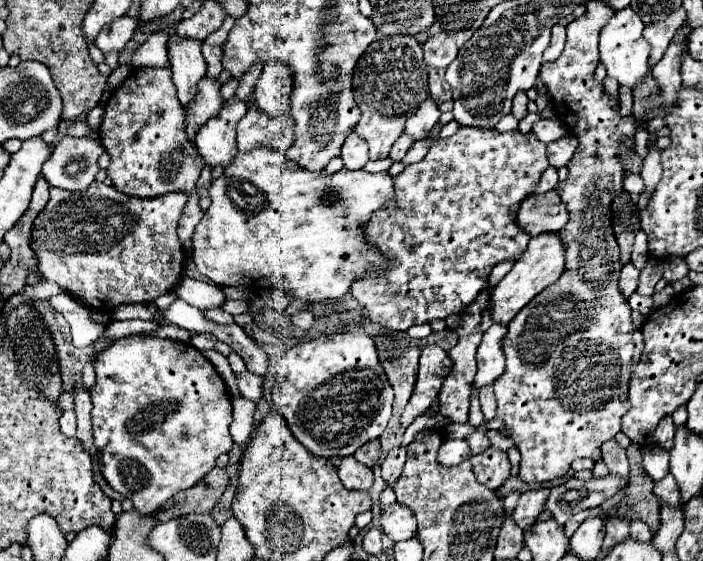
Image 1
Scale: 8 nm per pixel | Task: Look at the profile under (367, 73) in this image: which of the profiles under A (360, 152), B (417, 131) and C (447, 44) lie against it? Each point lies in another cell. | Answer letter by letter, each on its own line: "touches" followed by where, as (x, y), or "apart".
A: touches (366, 142)
B: touches (415, 112)
C: touches (422, 57)

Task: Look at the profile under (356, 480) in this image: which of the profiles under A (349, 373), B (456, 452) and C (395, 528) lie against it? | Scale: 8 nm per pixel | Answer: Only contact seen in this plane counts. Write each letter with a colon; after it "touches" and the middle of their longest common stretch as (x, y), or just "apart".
A: touches (344, 457)
B: apart
C: apart

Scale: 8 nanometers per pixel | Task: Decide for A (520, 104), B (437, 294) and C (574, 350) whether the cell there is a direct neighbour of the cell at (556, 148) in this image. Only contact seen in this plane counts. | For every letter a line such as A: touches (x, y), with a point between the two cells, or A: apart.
A: apart
B: touches (546, 154)
C: touches (576, 146)

